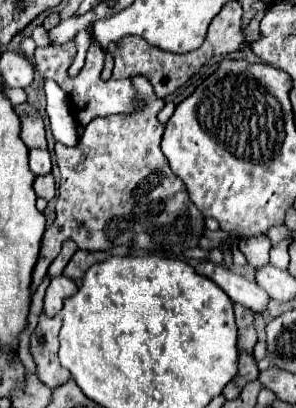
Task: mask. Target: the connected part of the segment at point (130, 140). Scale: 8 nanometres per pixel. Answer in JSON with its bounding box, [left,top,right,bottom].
[31,77,205,295]

